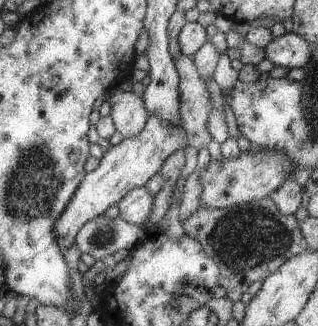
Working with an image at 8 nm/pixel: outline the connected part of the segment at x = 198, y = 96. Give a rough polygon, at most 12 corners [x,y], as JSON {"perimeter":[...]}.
{"perimeter":[[191,57],[174,59],[187,145],[207,148],[212,103]]}

